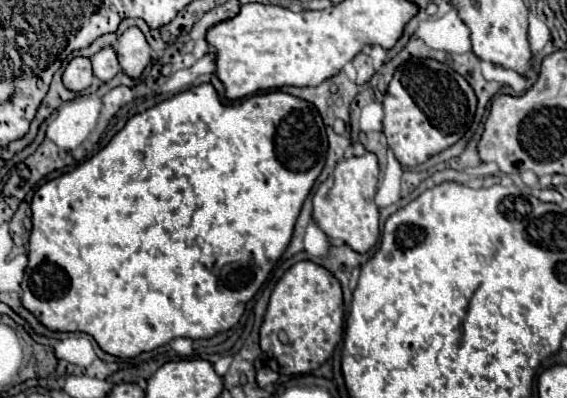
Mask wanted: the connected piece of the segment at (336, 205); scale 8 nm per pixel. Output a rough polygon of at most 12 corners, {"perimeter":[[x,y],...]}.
{"perimeter":[[377,155],[341,159],[313,219],[357,253],[379,237]]}

